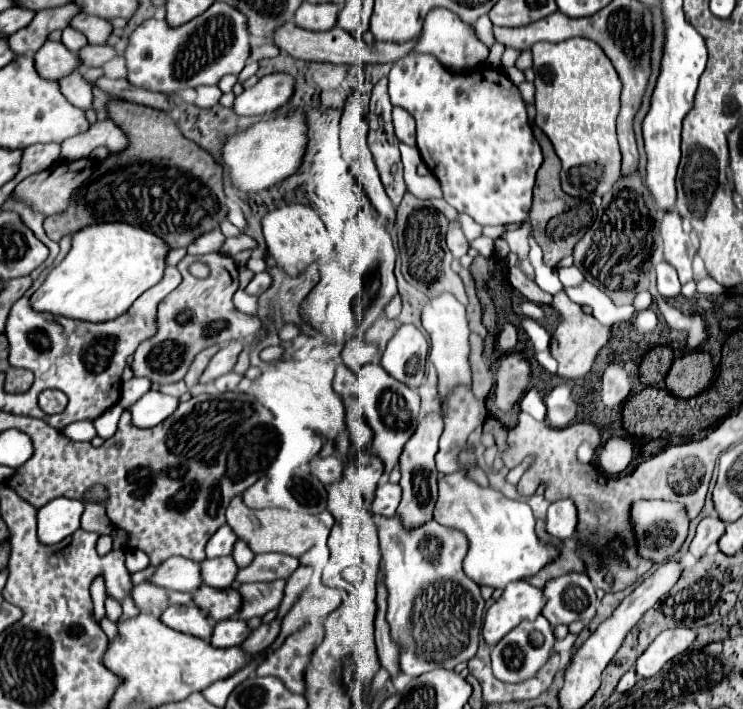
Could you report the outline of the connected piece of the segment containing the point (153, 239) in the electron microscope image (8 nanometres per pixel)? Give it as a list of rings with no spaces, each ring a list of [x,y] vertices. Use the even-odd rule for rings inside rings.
[[[127,222],[85,226],[73,234],[73,246],[65,260],[51,270],[41,288],[31,296],[31,306],[39,312],[87,322],[113,320],[127,312],[145,290],[161,282],[169,250],[171,248],[163,238],[141,226]]]

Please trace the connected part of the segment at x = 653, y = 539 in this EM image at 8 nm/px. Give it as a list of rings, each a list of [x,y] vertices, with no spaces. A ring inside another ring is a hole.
[[[659,500],[635,502],[635,506],[631,508],[631,518],[635,522],[635,532],[639,534],[639,554],[643,554],[643,558],[655,560],[657,564],[669,560],[687,538],[689,520],[687,520],[685,512],[681,514],[679,506],[675,506],[671,502],[669,504],[659,502]]]

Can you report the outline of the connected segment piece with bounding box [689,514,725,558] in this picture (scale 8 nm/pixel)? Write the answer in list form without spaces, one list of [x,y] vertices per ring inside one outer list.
[[[711,514],[707,518],[703,518],[697,526],[697,534],[691,542],[691,548],[689,552],[695,556],[695,558],[701,558],[703,552],[707,550],[709,544],[717,542],[721,536],[725,534],[725,522],[717,516],[717,514]]]

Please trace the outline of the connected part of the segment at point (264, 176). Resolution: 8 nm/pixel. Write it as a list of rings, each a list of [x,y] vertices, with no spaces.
[[[289,114],[267,122],[257,122],[247,132],[239,132],[223,146],[223,160],[231,168],[231,180],[239,190],[259,192],[267,190],[283,178],[291,176],[303,158],[307,144],[307,126],[303,114]]]

